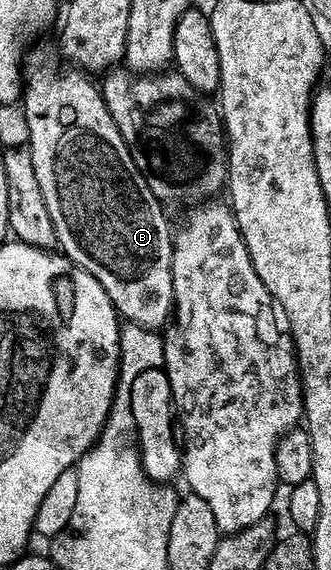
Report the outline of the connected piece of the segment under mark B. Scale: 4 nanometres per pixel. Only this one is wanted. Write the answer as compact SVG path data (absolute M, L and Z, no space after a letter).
M38 62L24 74L24 89L20 107L26 113L26 134L36 167L36 181L44 192L52 228L56 228L57 245L61 253L72 259L84 272L100 280L100 288L108 292L119 319L161 331L171 321L174 309L172 284L172 226L166 223L167 211L158 201L144 176L136 168L124 144L124 136L116 128L102 98L102 91L89 82L87 75L77 68L61 70L54 62Z

